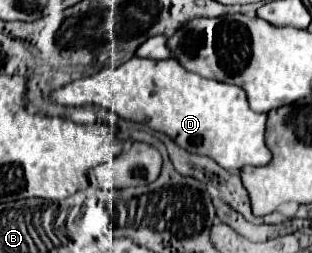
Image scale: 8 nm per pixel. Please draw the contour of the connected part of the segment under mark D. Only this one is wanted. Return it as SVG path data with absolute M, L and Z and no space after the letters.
M133 56L115 68L75 80L51 94L53 102L63 106L99 104L119 118L143 122L153 130L165 132L181 148L209 156L225 170L243 166L265 166L271 162L271 150L265 144L267 114L257 114L249 108L247 94L239 86L203 78L183 68L175 58L149 60Z

